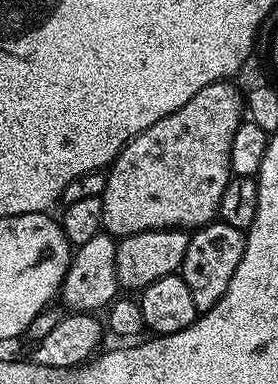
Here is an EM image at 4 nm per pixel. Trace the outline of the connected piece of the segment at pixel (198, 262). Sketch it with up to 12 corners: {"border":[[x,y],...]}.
{"border":[[244,229],[192,231],[178,275],[196,313],[229,290],[243,262]]}

